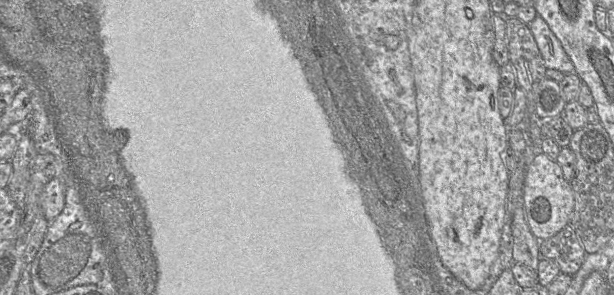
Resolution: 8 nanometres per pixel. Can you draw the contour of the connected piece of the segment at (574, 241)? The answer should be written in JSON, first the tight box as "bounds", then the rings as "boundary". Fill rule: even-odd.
{"bounds":[539,224,587,276],"boundary":[[[570,224],[556,235],[540,240],[539,249],[542,256],[555,261],[561,272],[571,276],[579,271],[587,254]]]}

